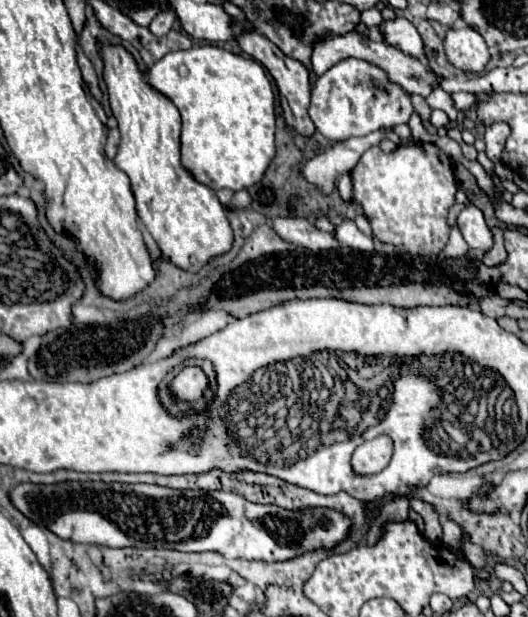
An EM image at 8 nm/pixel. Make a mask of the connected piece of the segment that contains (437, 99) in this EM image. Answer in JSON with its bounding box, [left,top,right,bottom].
[426,88,459,120]

